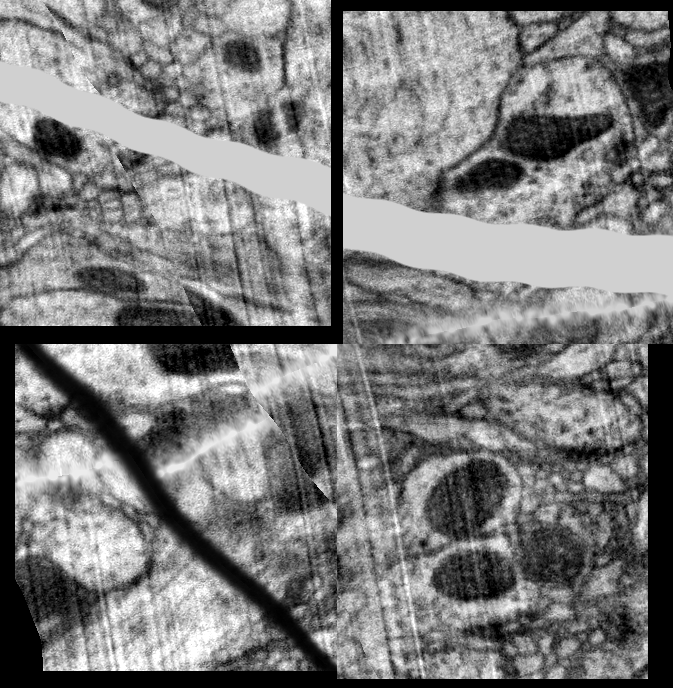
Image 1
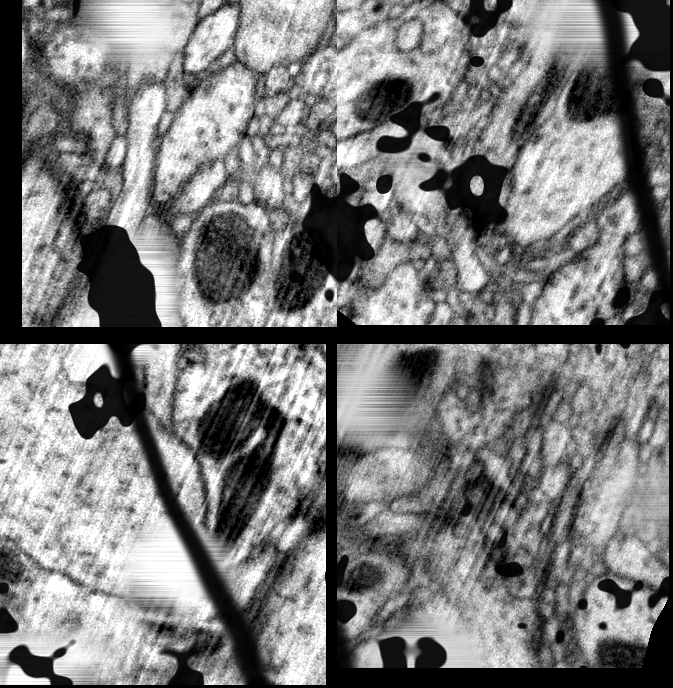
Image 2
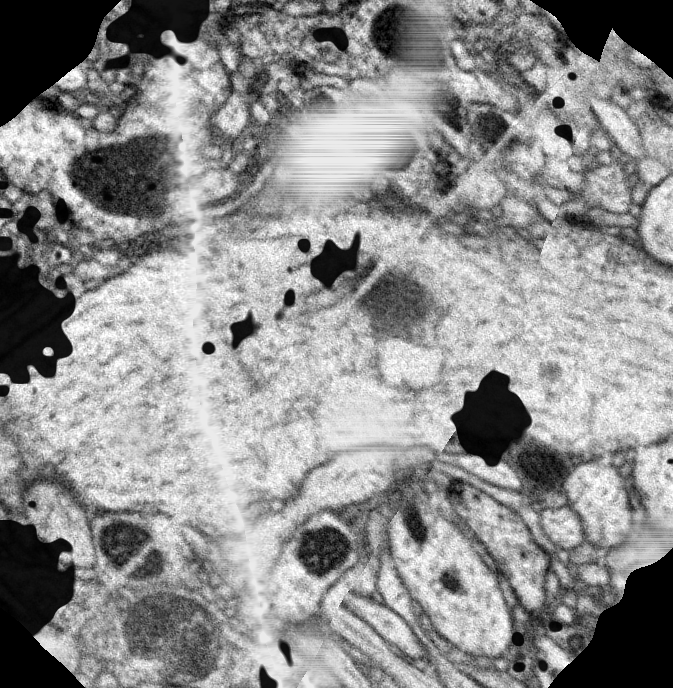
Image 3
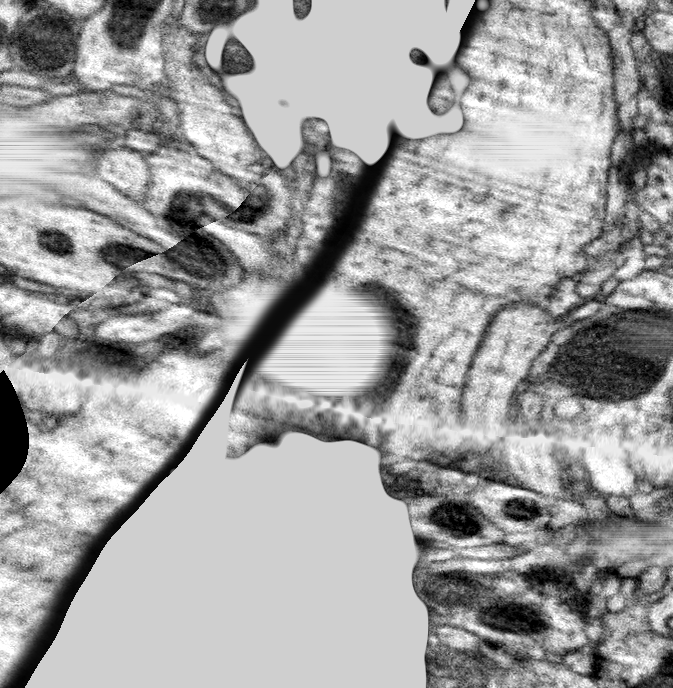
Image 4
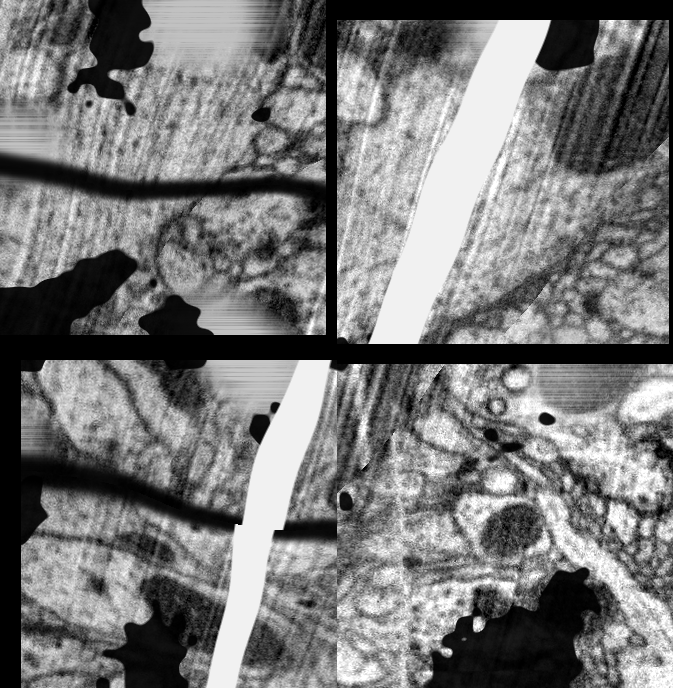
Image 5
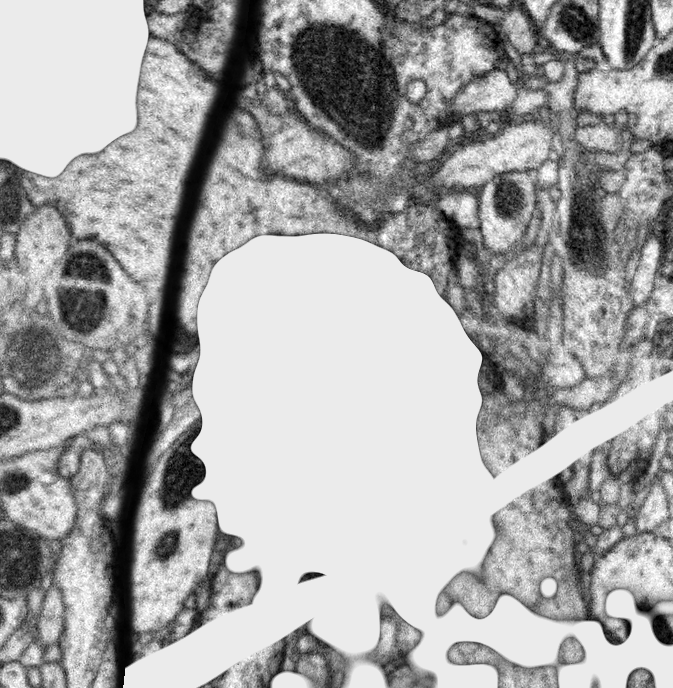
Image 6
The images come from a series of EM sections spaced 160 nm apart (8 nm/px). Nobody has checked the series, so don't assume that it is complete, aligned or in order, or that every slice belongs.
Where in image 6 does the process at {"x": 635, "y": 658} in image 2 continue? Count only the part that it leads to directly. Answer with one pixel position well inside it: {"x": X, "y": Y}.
{"x": 646, "y": 594}

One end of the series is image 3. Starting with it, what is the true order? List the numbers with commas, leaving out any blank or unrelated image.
3, 4, 6, 5, 1, 2

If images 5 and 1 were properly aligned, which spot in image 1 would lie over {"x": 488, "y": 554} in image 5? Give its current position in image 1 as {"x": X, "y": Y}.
{"x": 451, "y": 520}

